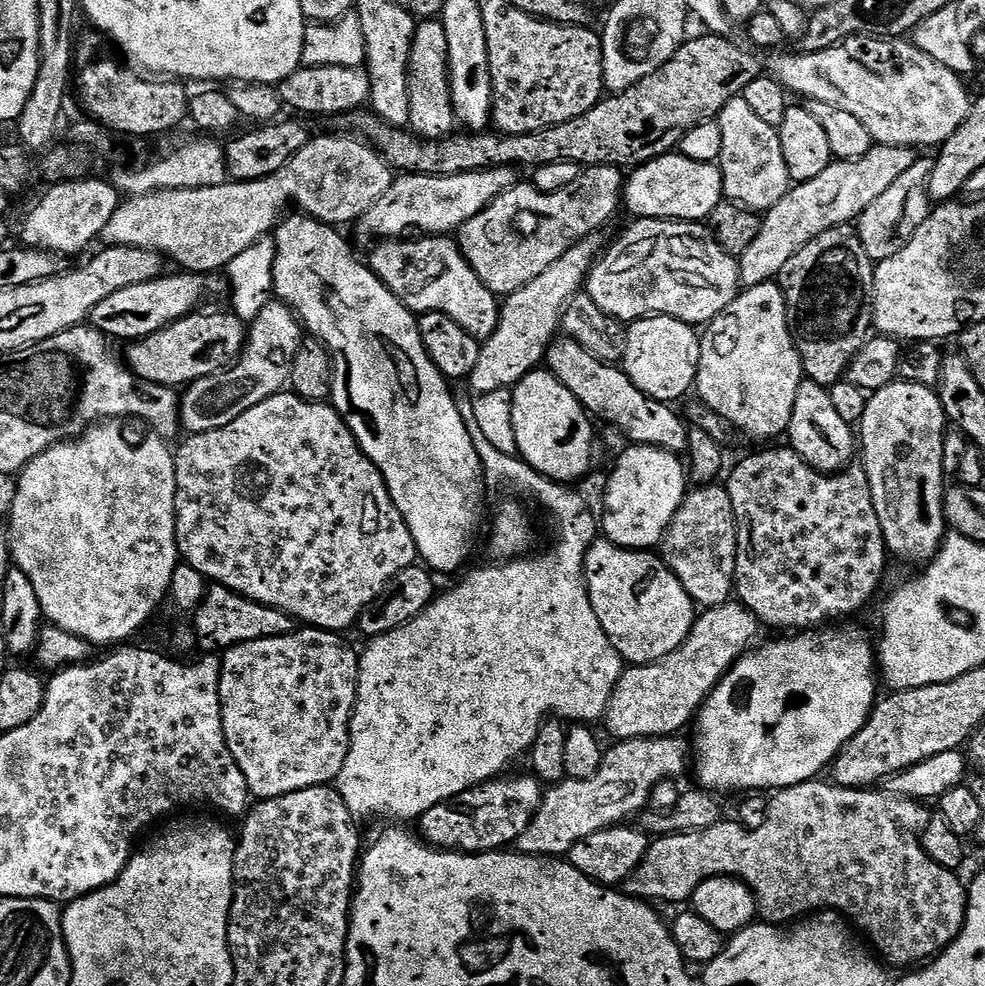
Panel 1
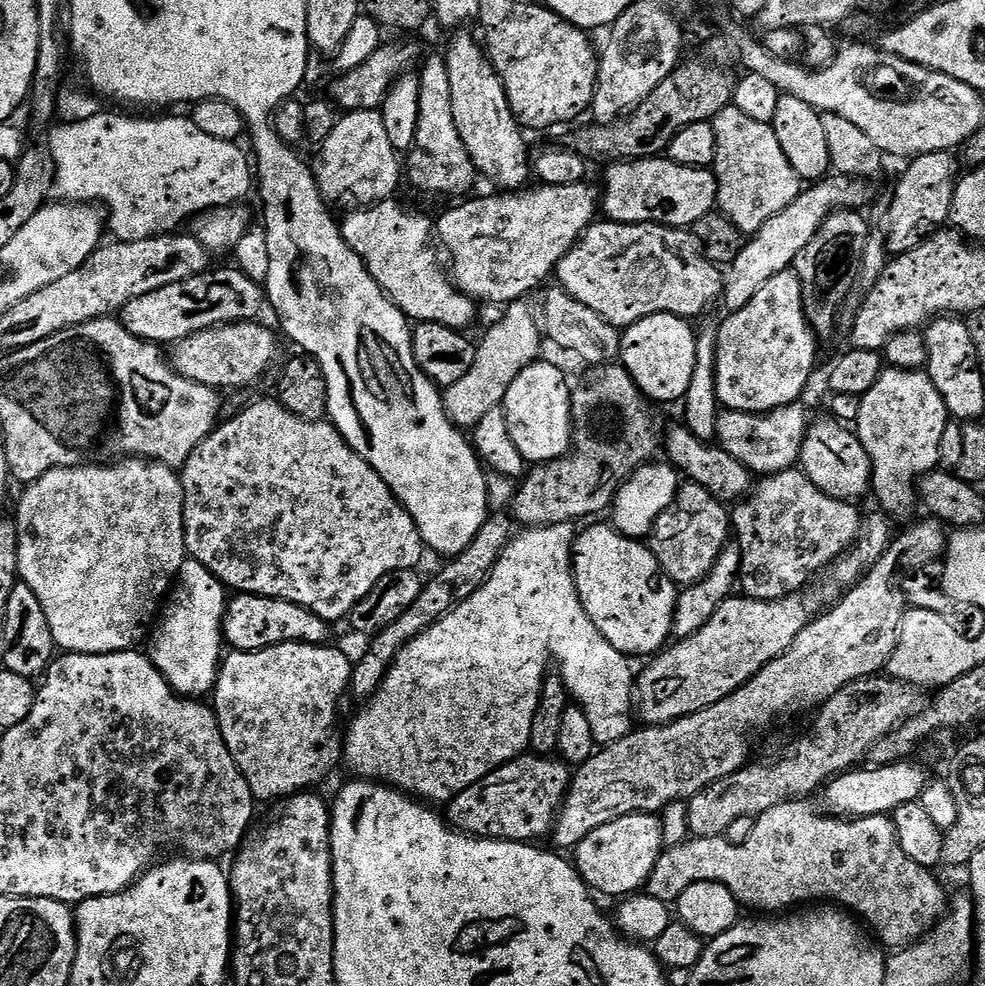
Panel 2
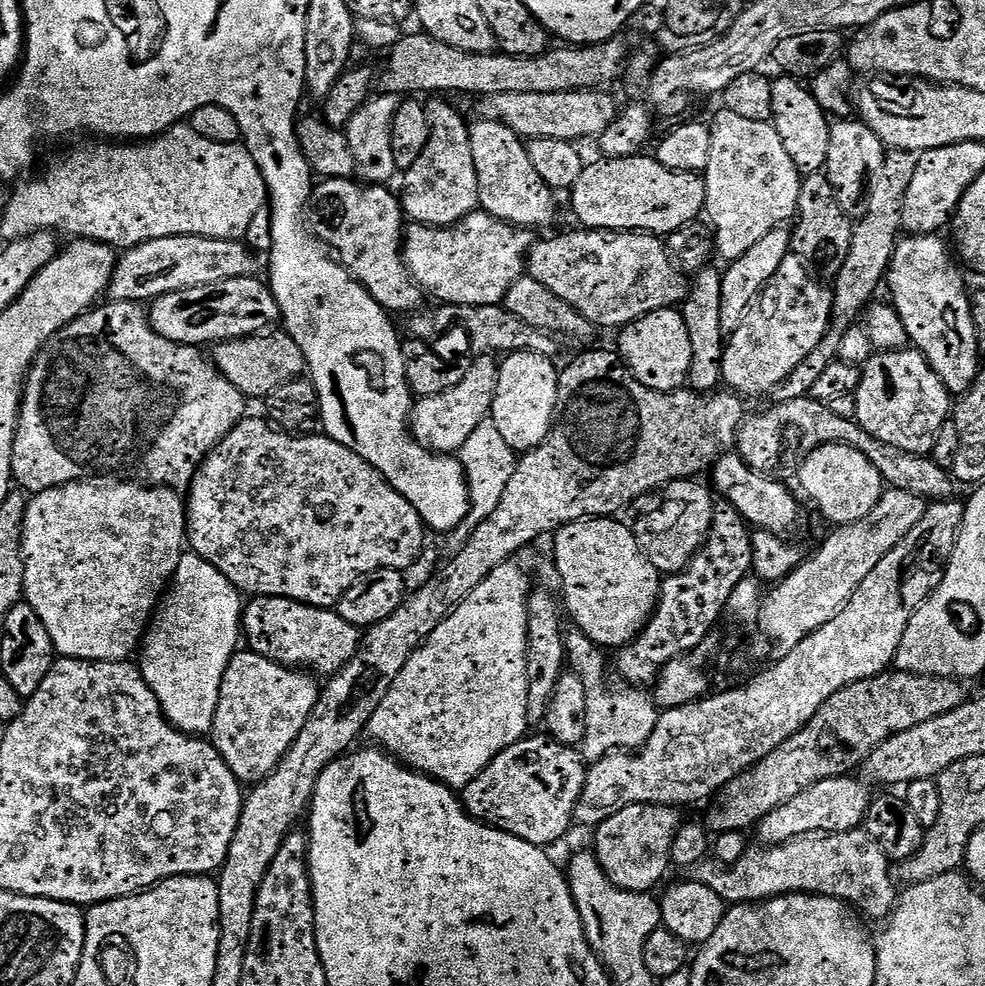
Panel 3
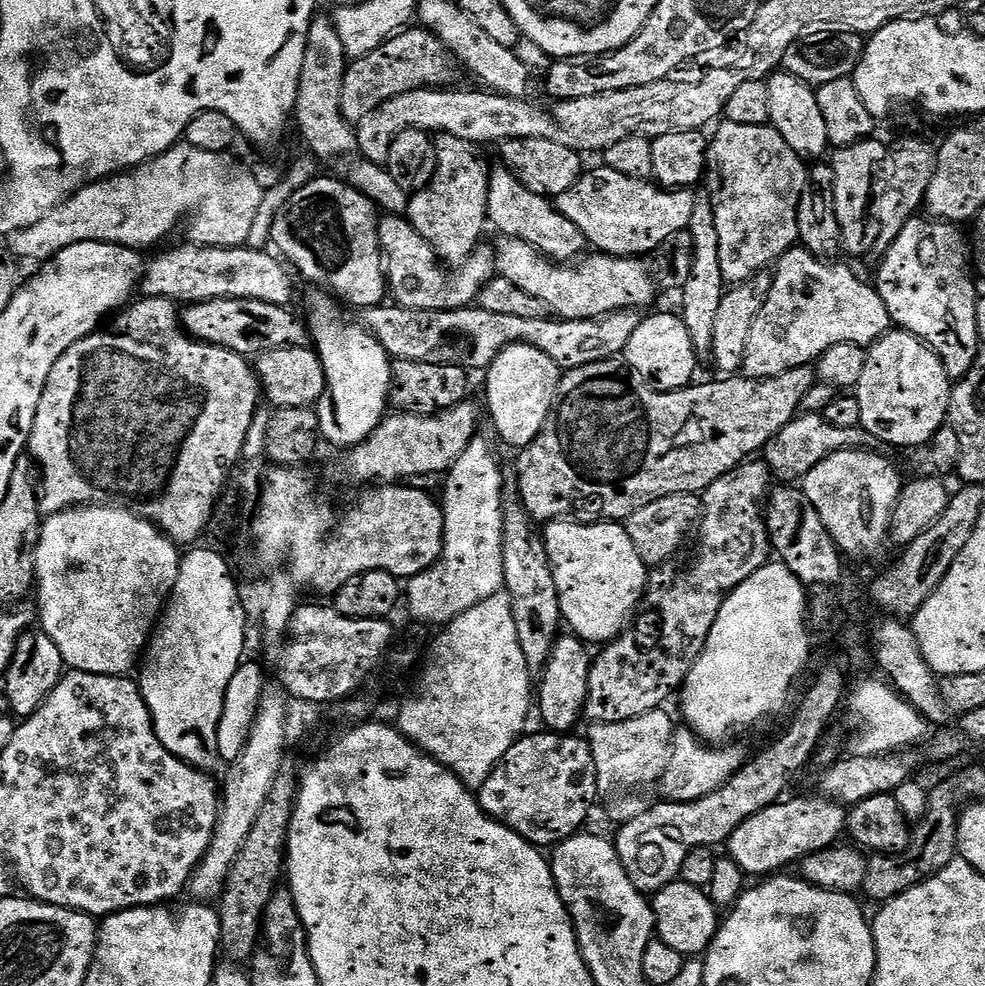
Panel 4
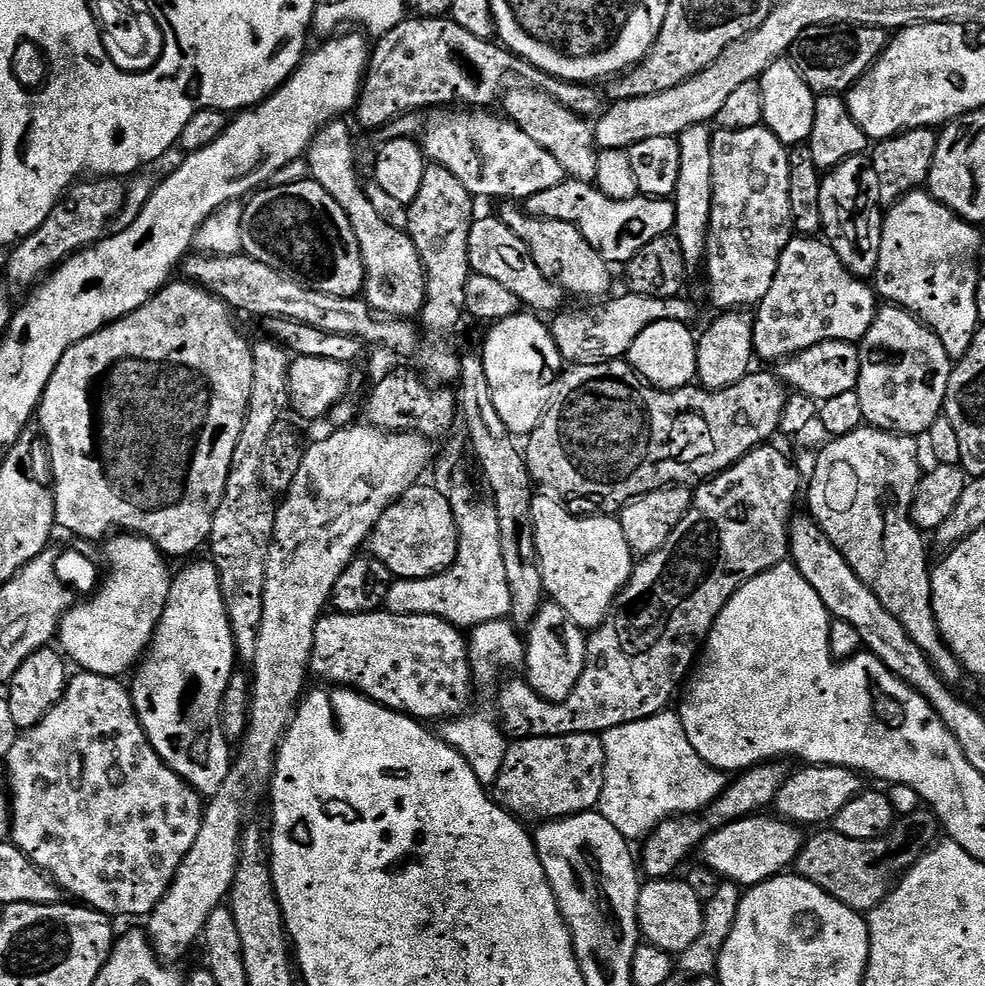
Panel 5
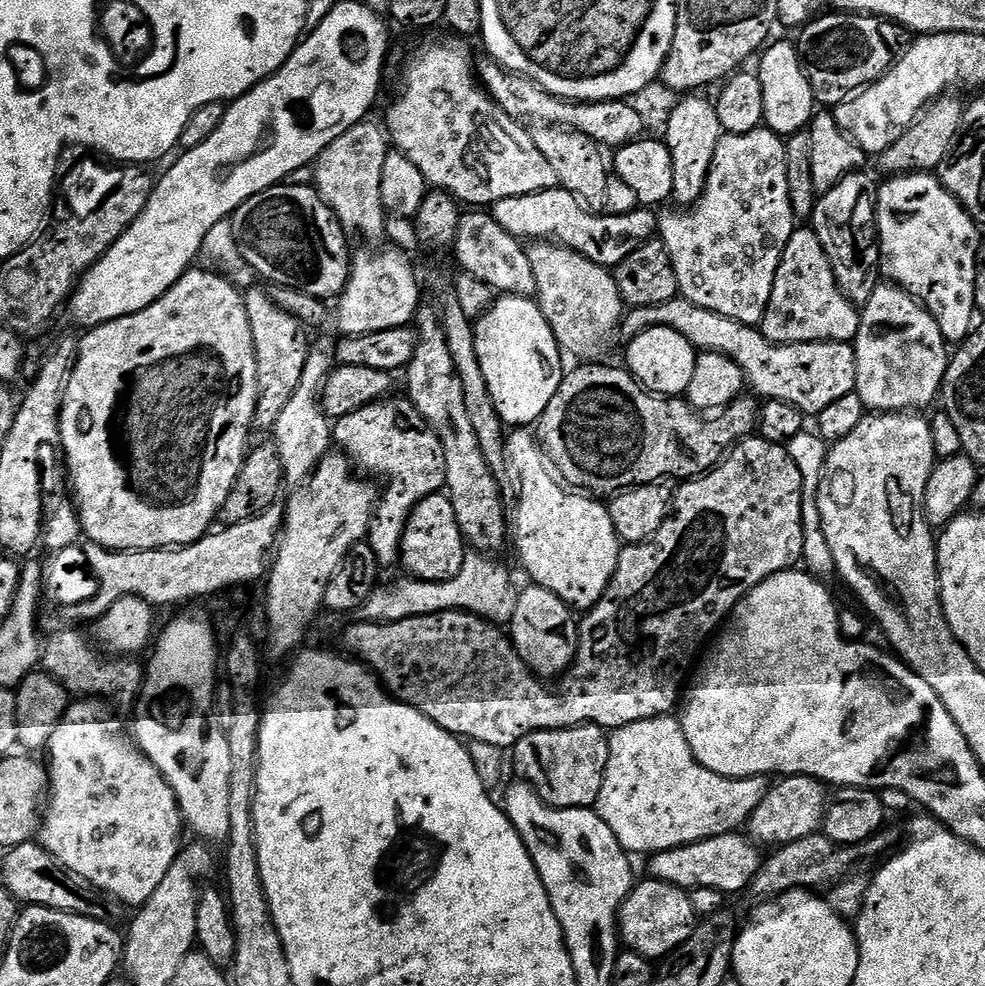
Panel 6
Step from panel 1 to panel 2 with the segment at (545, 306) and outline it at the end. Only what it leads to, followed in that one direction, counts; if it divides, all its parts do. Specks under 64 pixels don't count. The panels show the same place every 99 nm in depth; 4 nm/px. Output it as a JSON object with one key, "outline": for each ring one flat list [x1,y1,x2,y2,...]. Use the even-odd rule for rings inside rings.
{"outline":[[528,302,509,304,503,312,504,317,478,340,474,366,470,366,470,370,459,382,454,382,454,386,443,389,444,408,448,412,448,418,461,430,475,428,485,414,501,407,506,398,506,390,510,390,510,382,514,382,514,378,518,378,526,366,541,359,542,325,537,313,532,313]]}

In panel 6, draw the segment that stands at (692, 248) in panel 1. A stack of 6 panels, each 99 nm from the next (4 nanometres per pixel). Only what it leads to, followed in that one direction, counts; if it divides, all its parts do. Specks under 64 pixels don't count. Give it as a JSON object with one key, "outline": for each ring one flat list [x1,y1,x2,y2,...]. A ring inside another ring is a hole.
{"outline":[[468,210,461,215,460,225,456,231,454,249,456,260,461,264,463,271,475,280,488,285,489,289,509,296,521,295,520,284,528,284,528,258,522,251,521,241,510,235,487,211]]}

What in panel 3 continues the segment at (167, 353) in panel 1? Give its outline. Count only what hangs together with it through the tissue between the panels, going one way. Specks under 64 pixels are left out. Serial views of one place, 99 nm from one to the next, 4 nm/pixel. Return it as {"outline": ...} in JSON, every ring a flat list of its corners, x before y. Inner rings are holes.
{"outline":[[272,330,259,336,244,336,241,340,224,340,211,349,210,359,224,377,246,398,266,398,280,386,305,375,306,365,298,342,283,330]]}

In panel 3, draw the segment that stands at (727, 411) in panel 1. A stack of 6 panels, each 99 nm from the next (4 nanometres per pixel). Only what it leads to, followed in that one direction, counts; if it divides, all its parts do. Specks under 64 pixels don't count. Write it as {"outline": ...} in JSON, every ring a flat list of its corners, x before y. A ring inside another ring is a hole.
{"outline":[[789,254,782,262,782,266,778,266,778,274,774,274,774,278,765,286,747,320,742,326,738,326,736,332,727,337,724,345,724,360,721,362,722,380,733,393,749,398,748,396,764,396,775,388,777,391,788,376,798,370,800,363,816,349,832,322,833,293,829,289,827,292,823,287,827,288,813,275,799,255]]}

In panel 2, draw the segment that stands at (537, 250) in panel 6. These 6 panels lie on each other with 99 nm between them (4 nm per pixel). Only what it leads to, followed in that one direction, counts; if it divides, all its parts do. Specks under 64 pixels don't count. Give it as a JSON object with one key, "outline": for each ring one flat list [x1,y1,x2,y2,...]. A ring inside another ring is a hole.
{"outline":[[460,30,448,44,446,59,450,74,450,106,454,106,454,126,462,134,462,142,472,159,477,173,488,180,493,180,500,190,520,190,525,187,530,176,530,156,528,144,524,141,525,133,510,110,506,90,498,74,488,61,488,53,468,30]]}

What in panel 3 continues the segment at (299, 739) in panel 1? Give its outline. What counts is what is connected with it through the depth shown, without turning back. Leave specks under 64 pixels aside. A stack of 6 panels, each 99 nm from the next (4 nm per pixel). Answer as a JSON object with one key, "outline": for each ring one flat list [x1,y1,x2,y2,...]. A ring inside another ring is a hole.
{"outline":[[251,650,237,651,222,680,210,742,241,785,259,784,280,765,311,719,320,690,317,677,307,671,276,664]]}

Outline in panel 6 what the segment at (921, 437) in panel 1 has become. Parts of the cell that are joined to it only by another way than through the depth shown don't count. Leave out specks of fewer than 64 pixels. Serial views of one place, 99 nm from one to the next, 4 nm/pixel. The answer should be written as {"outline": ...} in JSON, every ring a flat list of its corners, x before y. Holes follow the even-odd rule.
{"outline":[[891,282,877,283,874,294,862,306,860,325,854,341,856,349,856,396,865,409,872,412,906,412,924,410,931,400,935,401,944,385,948,369,950,348,938,324,905,288]]}

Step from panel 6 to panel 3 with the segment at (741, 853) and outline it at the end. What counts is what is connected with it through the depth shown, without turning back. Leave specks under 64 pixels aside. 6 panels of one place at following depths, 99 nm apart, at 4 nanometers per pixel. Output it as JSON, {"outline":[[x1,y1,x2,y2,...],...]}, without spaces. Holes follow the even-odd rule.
{"outline":[[849,774,838,778,826,778,810,790,798,794,798,798,790,798,778,810,766,814,766,818,758,825,758,833,765,845,785,844,793,838,818,836,833,832,855,832,863,825,874,799,873,793,868,793,869,785,863,779,855,780,855,775]]}

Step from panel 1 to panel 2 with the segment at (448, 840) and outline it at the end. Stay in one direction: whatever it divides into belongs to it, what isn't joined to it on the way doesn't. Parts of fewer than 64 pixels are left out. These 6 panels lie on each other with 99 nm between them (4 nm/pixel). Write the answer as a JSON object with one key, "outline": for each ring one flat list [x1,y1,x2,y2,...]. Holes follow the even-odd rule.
{"outline":[[521,754,447,801,447,823,457,832,481,840,539,841,539,836,551,833,572,777,569,765,559,758]]}

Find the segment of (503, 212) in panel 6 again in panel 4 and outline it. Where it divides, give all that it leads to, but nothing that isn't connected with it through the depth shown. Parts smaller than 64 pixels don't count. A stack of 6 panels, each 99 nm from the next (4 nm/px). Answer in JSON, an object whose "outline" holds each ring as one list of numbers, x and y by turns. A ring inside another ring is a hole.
{"outline":[[598,166,593,172,585,171,568,192,555,197,554,203,557,212,582,230,585,241,591,247,593,244,596,252,640,258,655,252,666,238,687,229,697,202,692,194,688,190,662,188,647,179,628,177,612,168]]}

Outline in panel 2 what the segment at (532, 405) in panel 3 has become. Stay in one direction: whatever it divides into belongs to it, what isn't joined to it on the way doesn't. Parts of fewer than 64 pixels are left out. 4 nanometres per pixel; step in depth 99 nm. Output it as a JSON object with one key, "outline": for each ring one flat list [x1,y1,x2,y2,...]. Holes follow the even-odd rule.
{"outline":[[544,363,526,366,526,370,510,382,502,405,506,426,510,426,510,438,514,438,514,446,518,446,524,461,532,466,562,458,574,444,572,388,558,365]]}

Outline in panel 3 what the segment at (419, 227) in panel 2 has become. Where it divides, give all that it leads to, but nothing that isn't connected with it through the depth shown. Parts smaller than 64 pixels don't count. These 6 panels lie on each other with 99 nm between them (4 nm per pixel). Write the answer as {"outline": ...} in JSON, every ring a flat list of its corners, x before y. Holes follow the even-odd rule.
{"outline":[[325,179,315,185,315,203,332,204,335,200,340,200,340,225,337,228,326,229,323,239,340,263,377,300,385,312,415,313,421,307,422,292,409,276,408,269,404,267,402,245,406,217,401,197,397,193,395,196,388,186,365,186,363,183,360,183,361,185,352,183,356,182,351,179]]}

